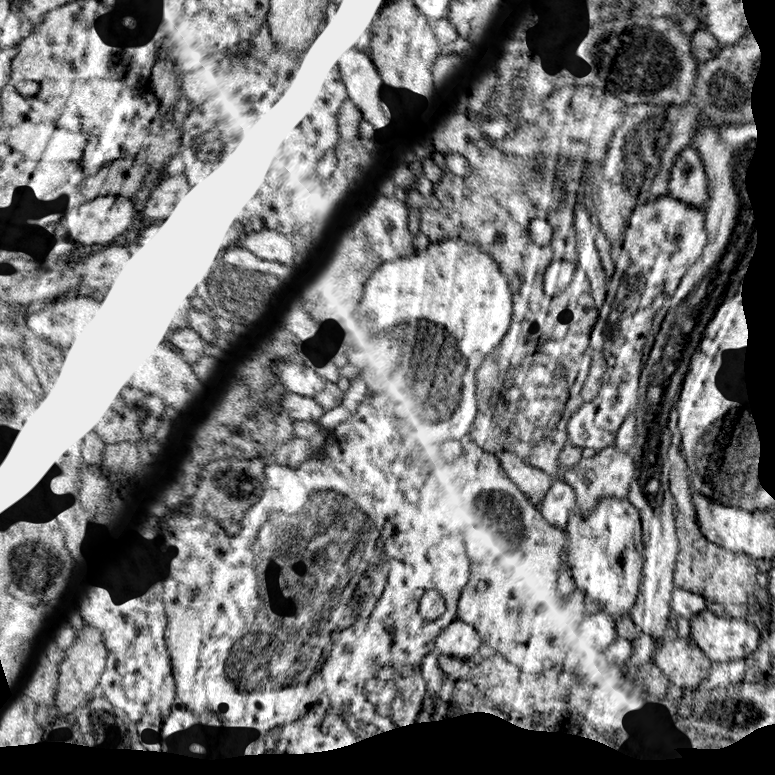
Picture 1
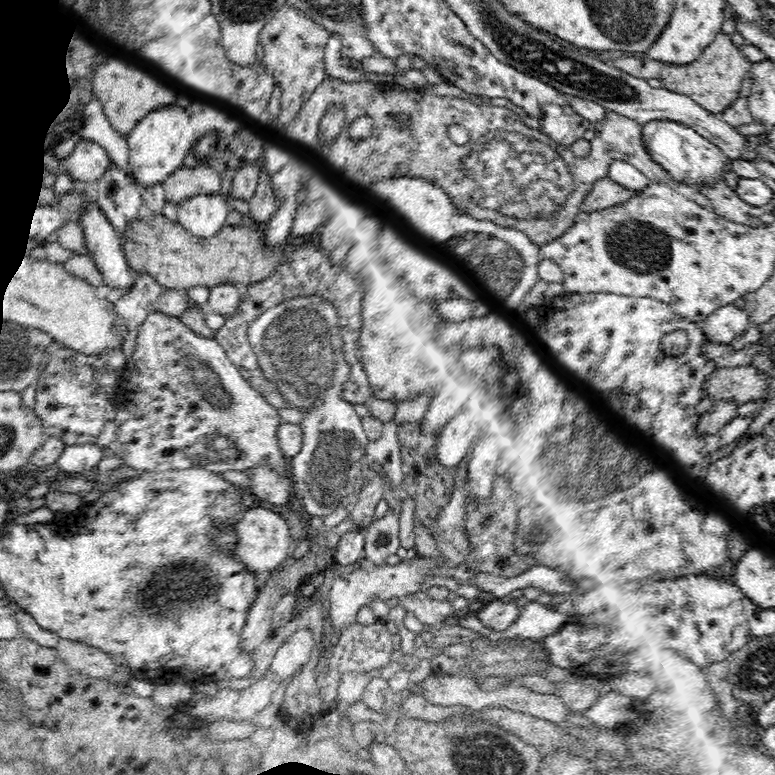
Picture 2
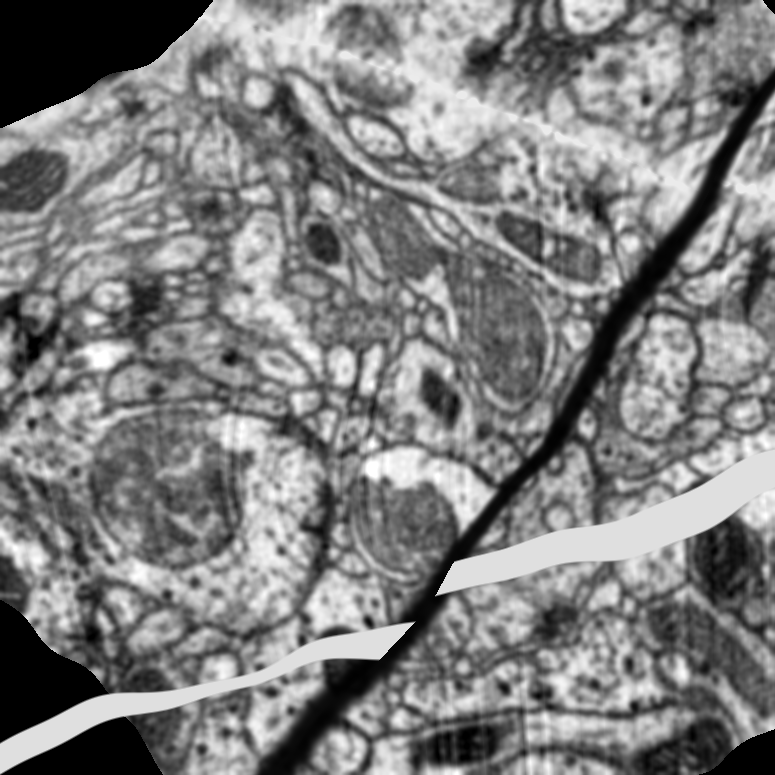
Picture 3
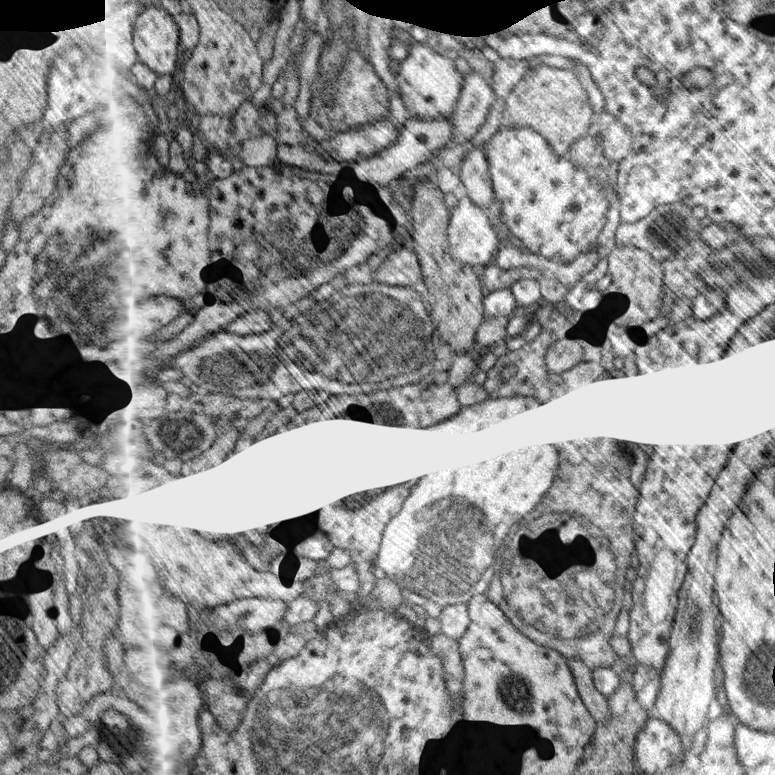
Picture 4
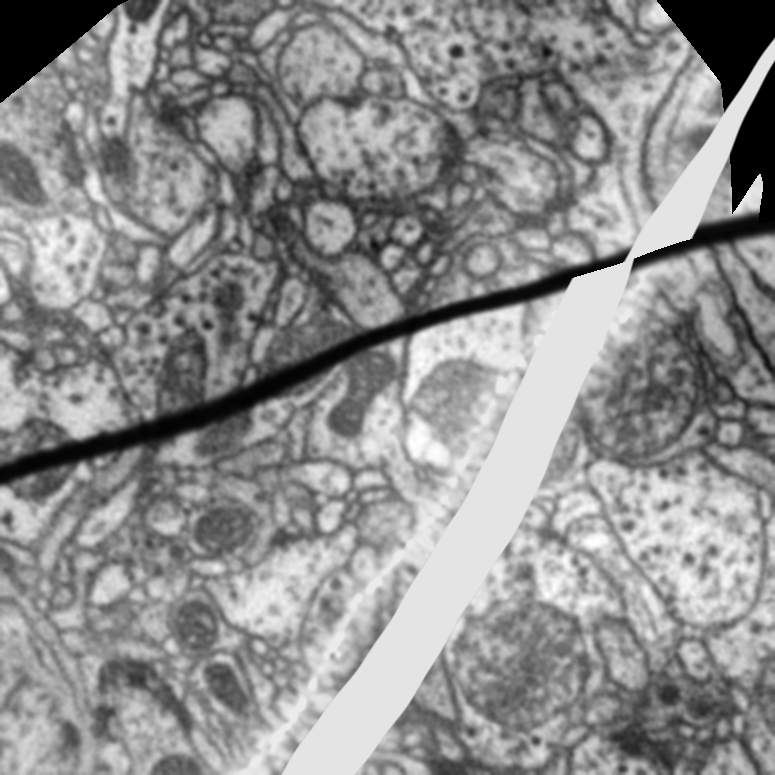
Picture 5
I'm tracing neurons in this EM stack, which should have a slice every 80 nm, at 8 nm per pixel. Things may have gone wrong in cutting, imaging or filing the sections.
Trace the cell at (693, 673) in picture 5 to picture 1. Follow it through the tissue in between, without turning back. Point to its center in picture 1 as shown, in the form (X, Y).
(459, 640)

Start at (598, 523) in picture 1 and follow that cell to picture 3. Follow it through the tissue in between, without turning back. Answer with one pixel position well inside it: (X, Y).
(335, 751)

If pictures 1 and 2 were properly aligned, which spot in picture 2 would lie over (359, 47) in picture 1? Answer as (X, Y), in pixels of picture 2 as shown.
(145, 294)

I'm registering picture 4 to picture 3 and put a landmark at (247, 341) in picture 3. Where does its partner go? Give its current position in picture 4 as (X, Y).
(229, 610)

